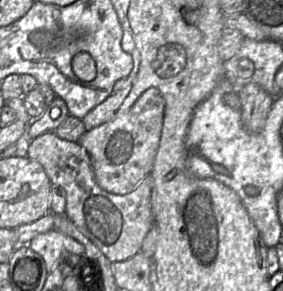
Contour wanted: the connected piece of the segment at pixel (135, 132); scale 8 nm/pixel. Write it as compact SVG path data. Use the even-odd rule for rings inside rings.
M150 87L127 112L82 135L78 143L87 151L96 181L103 190L128 194L151 173L161 139L164 110L162 93L158 88Z

